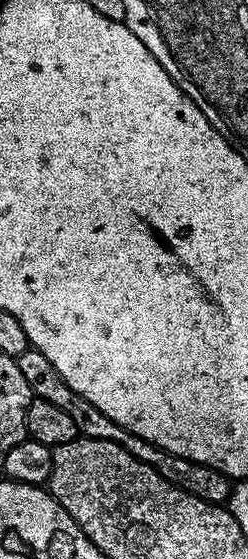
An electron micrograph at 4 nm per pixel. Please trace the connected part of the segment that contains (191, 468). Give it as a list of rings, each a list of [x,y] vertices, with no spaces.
[[[30,349],[16,356],[16,360],[19,365],[19,373],[23,373],[23,378],[26,379],[27,385],[36,398],[51,401],[51,405],[63,409],[63,413],[71,413],[71,421],[75,421],[78,436],[123,443],[127,453],[139,457],[139,461],[143,461],[147,465],[151,465],[159,474],[167,477],[167,481],[179,485],[179,489],[208,503],[221,505],[228,500],[231,480],[229,476],[219,473],[219,469],[211,469],[207,465],[199,465],[195,461],[187,461],[183,457],[169,455],[163,449],[127,433],[127,429],[115,425],[115,421],[111,421],[111,417],[103,417],[103,413],[99,413],[99,409],[95,409],[95,405],[91,405],[91,401],[83,401],[83,397],[79,397],[79,393],[75,393],[71,389],[71,385],[67,385],[67,381],[63,381],[63,377],[59,377],[59,373],[55,373],[55,365],[51,365],[51,361],[47,361],[47,357],[43,357],[43,353]]]

